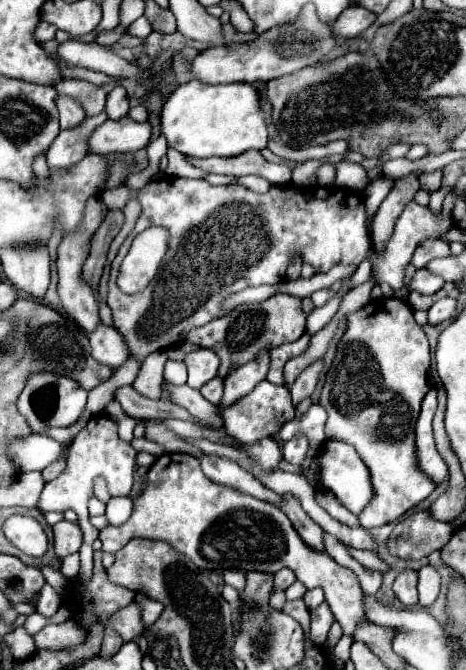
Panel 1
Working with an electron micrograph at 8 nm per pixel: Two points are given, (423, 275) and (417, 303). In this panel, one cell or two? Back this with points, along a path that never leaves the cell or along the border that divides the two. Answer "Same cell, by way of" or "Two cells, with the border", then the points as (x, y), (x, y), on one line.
Two cells, with the border (408, 299), (409, 293), (411, 293), (411, 291), (420, 292), (420, 294), (425, 295), (432, 295), (443, 288)

